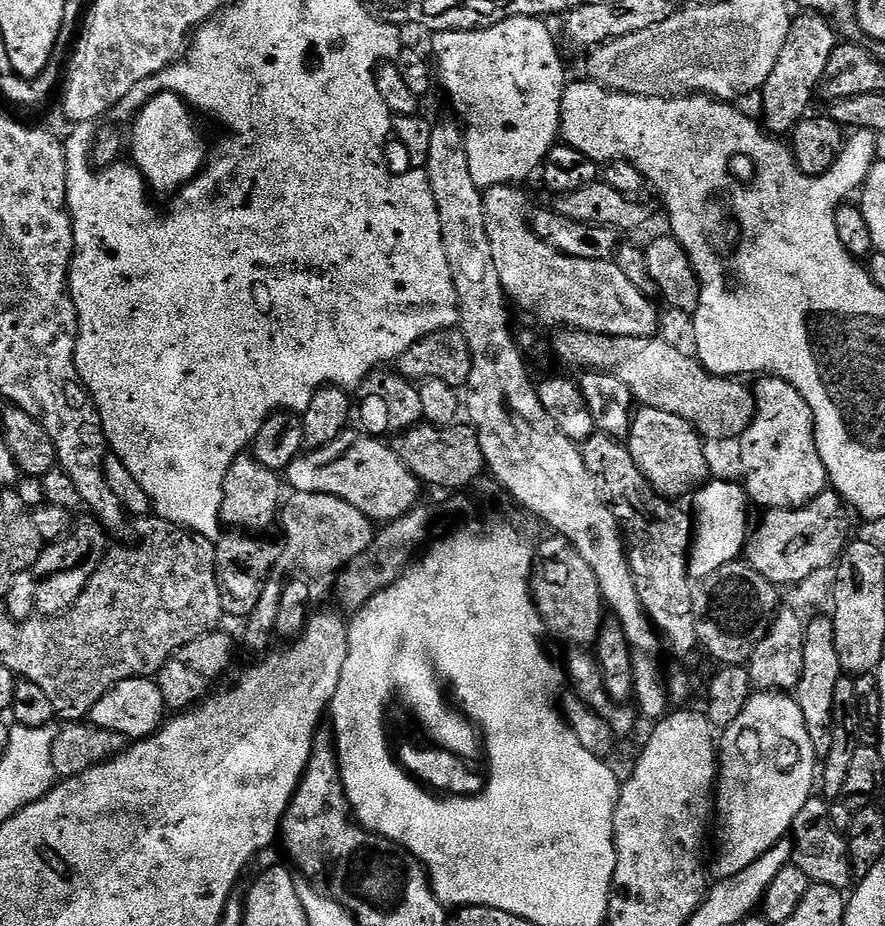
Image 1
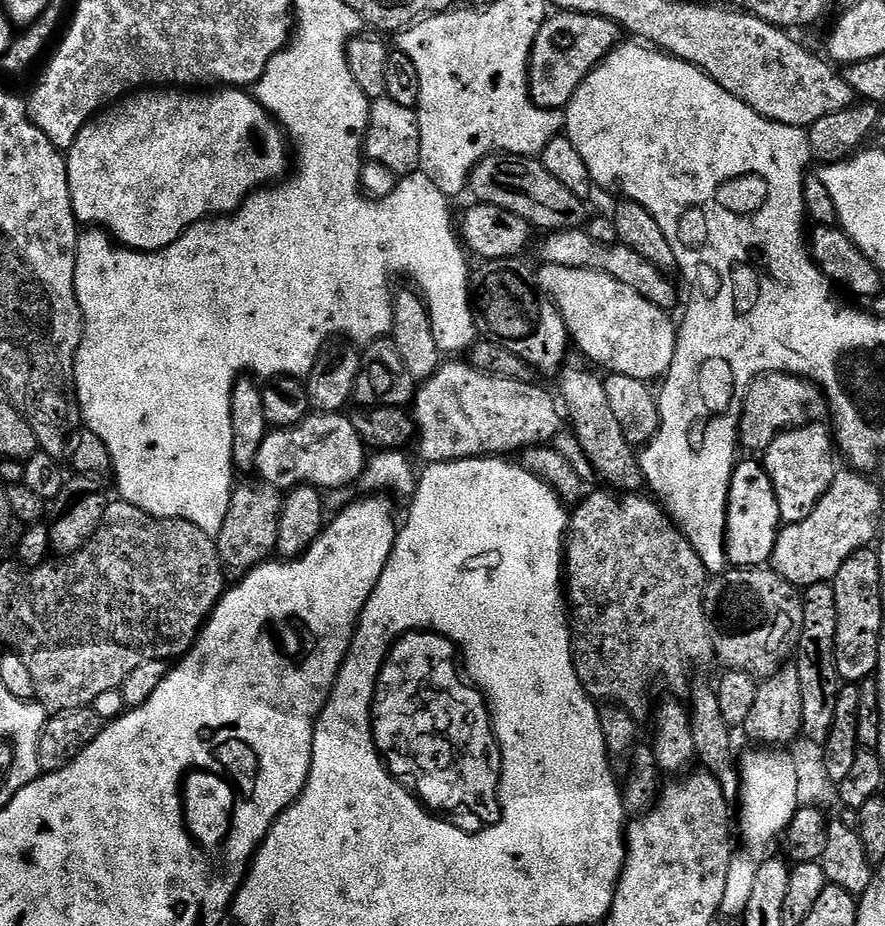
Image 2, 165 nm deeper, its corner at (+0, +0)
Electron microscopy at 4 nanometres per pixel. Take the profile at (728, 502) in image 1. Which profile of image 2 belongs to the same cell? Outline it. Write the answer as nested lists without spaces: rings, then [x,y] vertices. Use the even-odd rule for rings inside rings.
[[[741,459],[732,471],[732,485],[728,495],[726,551],[728,564],[736,570],[760,568],[767,565],[772,558],[776,536],[782,527],[776,491],[770,482],[768,471],[759,459],[748,459],[752,460]]]

